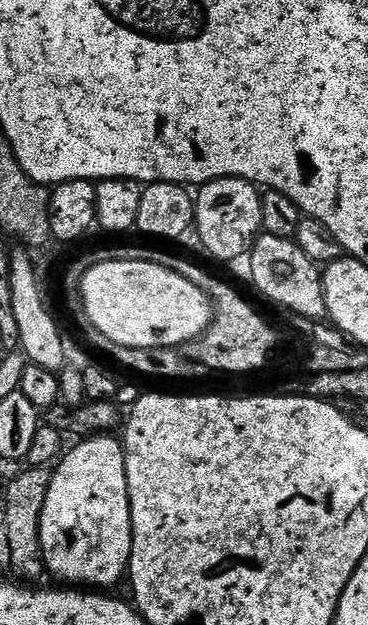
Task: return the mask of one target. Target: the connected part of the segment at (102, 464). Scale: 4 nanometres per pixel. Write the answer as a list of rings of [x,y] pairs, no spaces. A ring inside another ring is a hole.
[[[99,435],[93,440],[86,439],[74,450],[67,452],[65,456],[57,462],[56,468],[53,470],[51,486],[48,487],[48,495],[44,502],[43,513],[39,523],[39,539],[42,543],[43,563],[45,572],[51,577],[59,577],[59,582],[65,583],[70,587],[89,587],[94,591],[110,591],[118,580],[127,576],[130,568],[130,556],[132,555],[132,519],[130,518],[130,500],[128,499],[128,479],[126,478],[126,451],[121,440],[117,441],[114,435]]]

